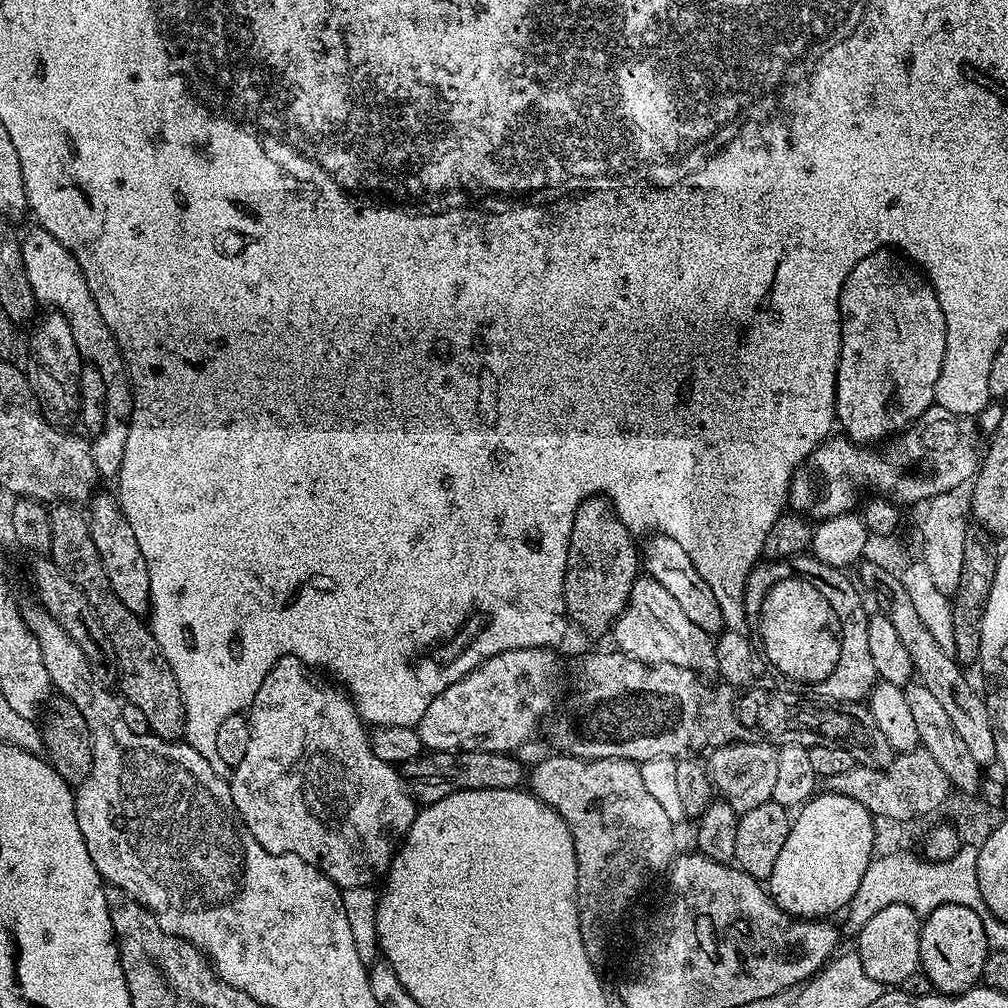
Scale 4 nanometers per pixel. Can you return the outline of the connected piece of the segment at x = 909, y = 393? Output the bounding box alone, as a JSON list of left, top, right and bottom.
[836,247,946,446]

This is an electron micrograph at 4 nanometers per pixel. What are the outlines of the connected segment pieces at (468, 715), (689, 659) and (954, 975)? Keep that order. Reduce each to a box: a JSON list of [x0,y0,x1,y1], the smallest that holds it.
[[415,648,566,752],[610,578,716,674],[920,906,989,996]]

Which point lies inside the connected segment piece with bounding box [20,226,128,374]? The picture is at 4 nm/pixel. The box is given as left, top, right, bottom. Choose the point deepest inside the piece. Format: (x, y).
(55, 276)

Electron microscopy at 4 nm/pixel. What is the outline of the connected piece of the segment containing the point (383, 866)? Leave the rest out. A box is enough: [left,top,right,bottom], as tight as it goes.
[230,656,418,890]

